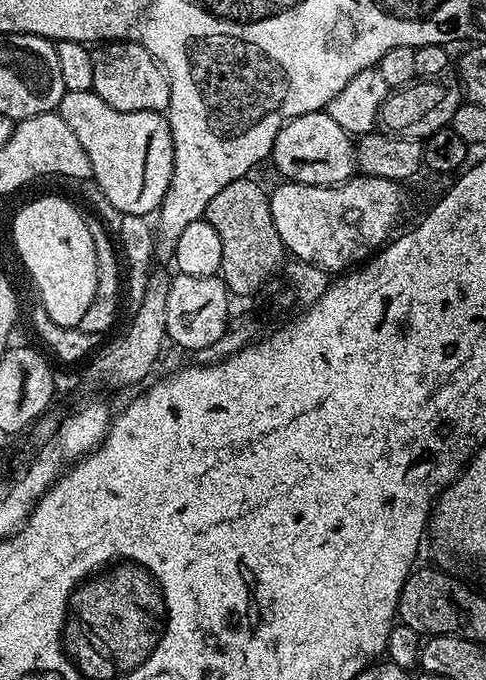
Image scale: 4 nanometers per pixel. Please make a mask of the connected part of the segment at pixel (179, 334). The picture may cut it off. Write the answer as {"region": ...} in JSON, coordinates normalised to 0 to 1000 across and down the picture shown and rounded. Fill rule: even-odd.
{"region":[[[368,403],[352,407],[342,432],[342,485],[344,499],[370,512],[387,512],[389,519],[434,509],[465,485],[473,469],[469,459],[473,431],[467,418],[451,404],[424,409],[391,409]]]}

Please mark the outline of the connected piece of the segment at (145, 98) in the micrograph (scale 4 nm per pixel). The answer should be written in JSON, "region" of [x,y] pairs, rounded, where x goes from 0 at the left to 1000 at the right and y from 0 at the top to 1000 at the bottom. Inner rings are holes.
{"region":[[[224,59],[204,66],[206,72],[189,76],[193,91],[193,126],[189,134],[210,144],[235,162],[274,165],[300,162],[302,165],[344,166],[350,150],[350,121],[337,99],[323,84],[309,79],[309,74],[272,59]]]}

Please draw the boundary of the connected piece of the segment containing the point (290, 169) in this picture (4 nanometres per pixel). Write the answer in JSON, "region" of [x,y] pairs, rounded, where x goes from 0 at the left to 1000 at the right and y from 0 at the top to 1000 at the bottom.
{"region":[[[673,162],[613,168],[572,191],[564,203],[556,241],[578,253],[586,266],[638,274],[695,272],[724,263],[735,251],[733,222],[718,190],[695,185]]]}

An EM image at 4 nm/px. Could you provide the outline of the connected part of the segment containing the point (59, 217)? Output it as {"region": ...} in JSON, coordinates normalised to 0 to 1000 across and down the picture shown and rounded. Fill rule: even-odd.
{"region":[[[82,288],[35,309],[33,319],[25,324],[25,359],[33,363],[31,375],[49,388],[70,424],[74,418],[74,429],[82,434],[78,447],[93,453],[95,462],[119,478],[163,482],[185,443],[193,438],[193,426],[202,426],[202,385],[177,318],[123,288]]]}

